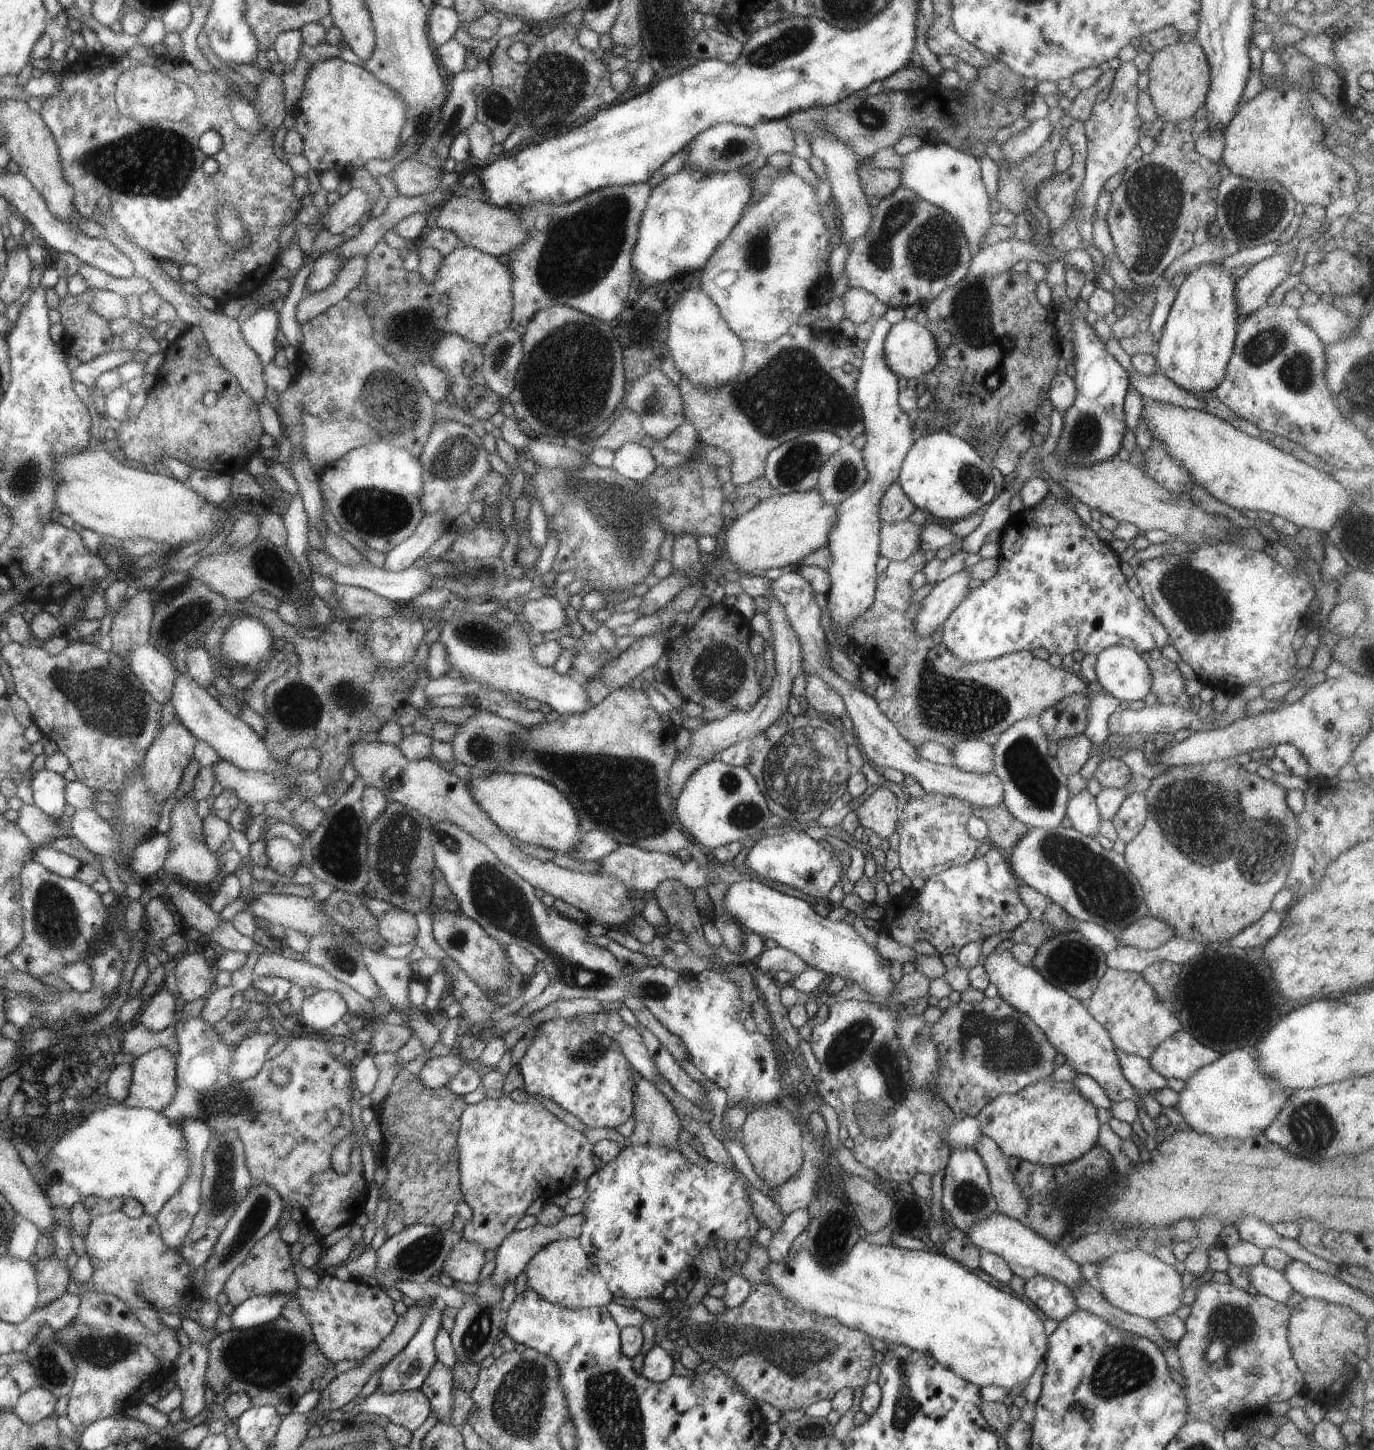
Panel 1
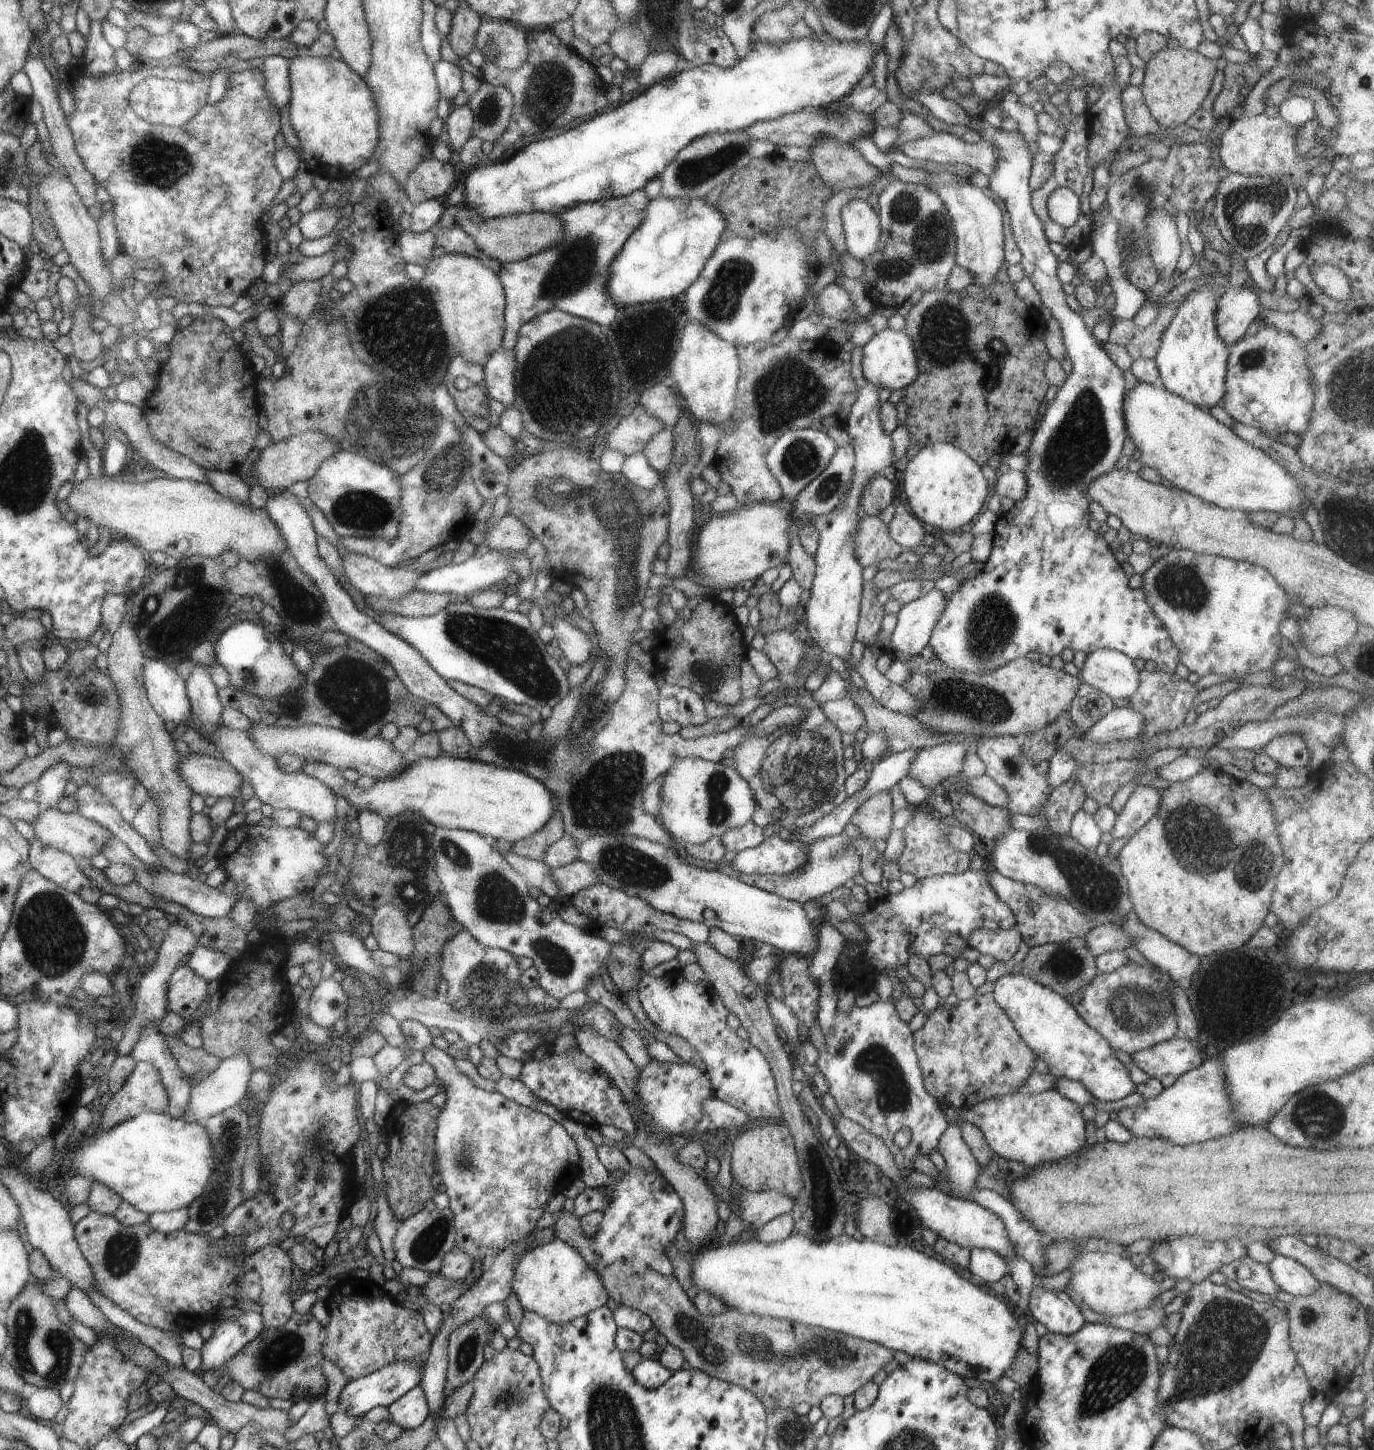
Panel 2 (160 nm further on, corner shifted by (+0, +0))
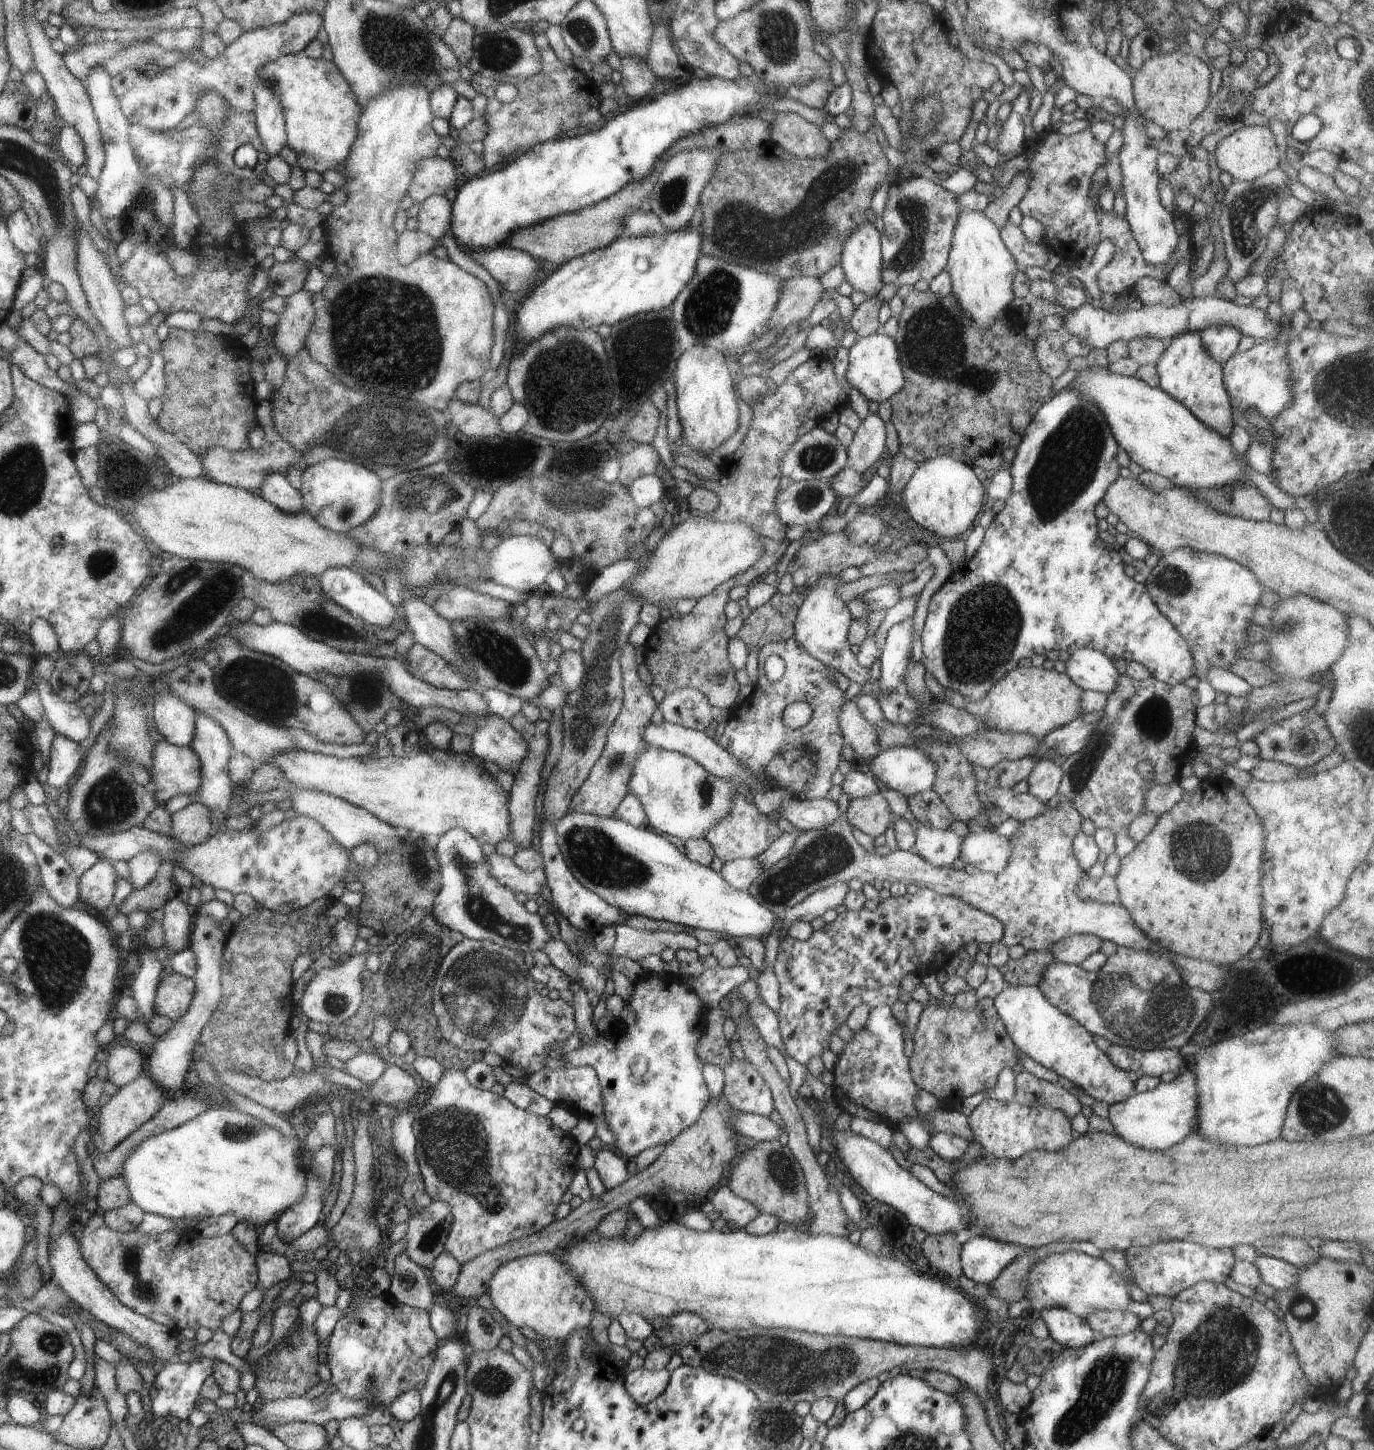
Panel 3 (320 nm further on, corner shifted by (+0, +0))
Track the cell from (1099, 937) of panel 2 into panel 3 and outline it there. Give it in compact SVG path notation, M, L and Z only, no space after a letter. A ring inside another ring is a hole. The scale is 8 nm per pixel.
M1094 935L1067 936L1061 941L1055 942L1048 950L1059 963L1079 965L1092 953L1099 951L1102 941L1101 938Z

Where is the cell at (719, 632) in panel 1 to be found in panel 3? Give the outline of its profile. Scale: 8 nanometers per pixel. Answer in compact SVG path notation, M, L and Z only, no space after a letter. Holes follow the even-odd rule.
M761 536L759 542L763 547L763 553L751 564L751 567L729 578L710 594L699 598L692 611L686 613L684 618L675 619L671 616L651 629L643 647L641 661L652 674L652 684L659 686L666 695L681 688L691 688L699 690L712 704L720 708L732 709L735 706L740 684L735 679L737 671L728 661L727 646L730 638L724 631L727 620L724 606L729 601L728 592L738 583L748 585L757 576L764 576L773 570L776 562L785 555L790 540ZM714 676L720 676L719 682L714 681Z

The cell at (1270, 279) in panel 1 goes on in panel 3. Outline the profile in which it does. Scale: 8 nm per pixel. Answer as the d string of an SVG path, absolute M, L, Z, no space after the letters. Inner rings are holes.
M1211 326L1199 332L1202 344L1206 352L1223 365L1237 353L1236 347L1243 334L1232 327Z

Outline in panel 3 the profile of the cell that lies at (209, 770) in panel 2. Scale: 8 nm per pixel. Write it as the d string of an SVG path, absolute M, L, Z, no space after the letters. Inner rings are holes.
M160 741L153 748L151 775L152 791L161 805L173 796L199 792L201 764L191 747Z

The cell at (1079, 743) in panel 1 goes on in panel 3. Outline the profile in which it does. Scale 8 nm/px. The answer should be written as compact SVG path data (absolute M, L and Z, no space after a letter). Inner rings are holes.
M1053 760L1040 761L1034 765L1032 772L1028 775L1028 793L1047 803L1057 794L1062 777L1062 767L1056 766Z

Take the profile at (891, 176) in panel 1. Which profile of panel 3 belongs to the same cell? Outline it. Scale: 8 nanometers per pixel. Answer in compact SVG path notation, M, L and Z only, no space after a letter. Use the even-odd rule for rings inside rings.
M776 113L774 120L769 122L771 140L786 152L800 158L823 157L831 147L831 143L822 137L822 126L814 125L798 115L798 113Z

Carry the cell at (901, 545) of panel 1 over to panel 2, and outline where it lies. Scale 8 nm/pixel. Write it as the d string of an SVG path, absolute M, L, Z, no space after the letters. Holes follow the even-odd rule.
M863 514L855 537L855 554L864 566L876 565L884 559L895 559L903 546L889 537L887 524L877 516Z

